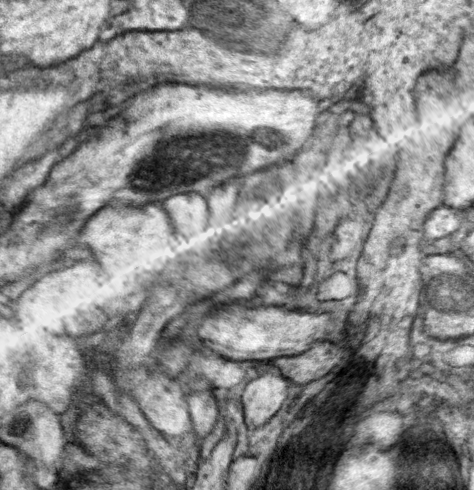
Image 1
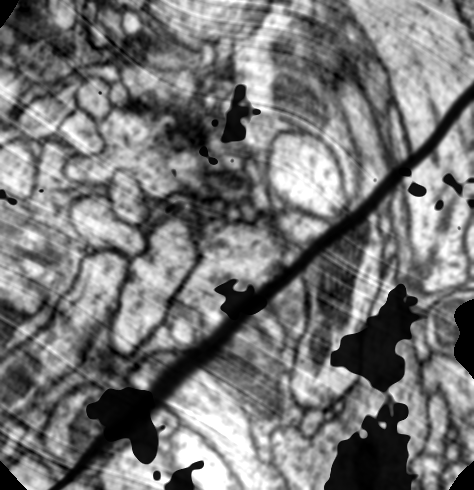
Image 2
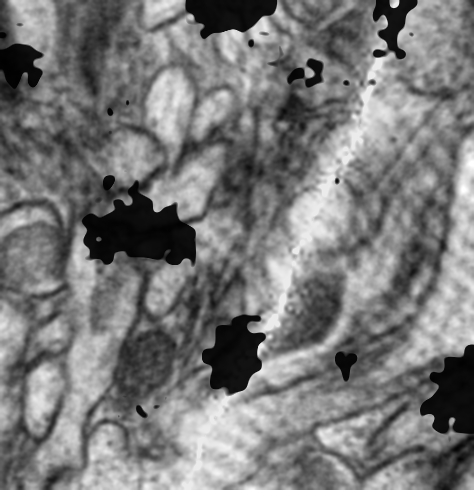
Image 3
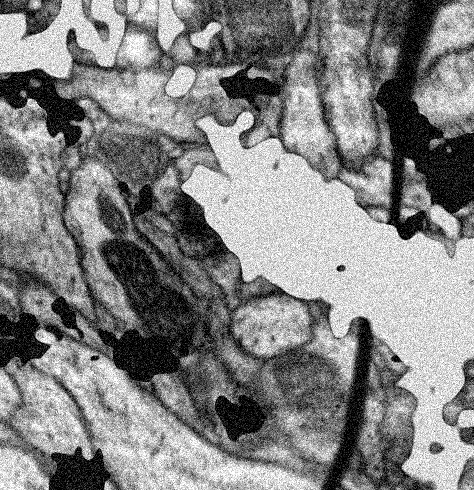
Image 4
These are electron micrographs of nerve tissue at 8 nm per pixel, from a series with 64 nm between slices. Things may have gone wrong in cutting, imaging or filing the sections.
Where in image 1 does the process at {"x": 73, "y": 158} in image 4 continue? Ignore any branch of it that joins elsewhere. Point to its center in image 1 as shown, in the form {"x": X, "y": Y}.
{"x": 361, "y": 126}

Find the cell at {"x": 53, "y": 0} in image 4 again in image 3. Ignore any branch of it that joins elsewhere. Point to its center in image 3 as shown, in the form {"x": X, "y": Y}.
{"x": 0, "y": 406}

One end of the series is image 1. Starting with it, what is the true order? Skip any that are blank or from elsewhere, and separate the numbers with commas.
1, 3, 2, 4

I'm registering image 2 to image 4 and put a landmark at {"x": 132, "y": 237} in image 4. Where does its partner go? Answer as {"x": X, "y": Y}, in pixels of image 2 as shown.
{"x": 317, "y": 318}

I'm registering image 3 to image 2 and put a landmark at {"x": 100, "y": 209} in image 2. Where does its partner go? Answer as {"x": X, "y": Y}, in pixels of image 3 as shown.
{"x": 180, "y": 101}

